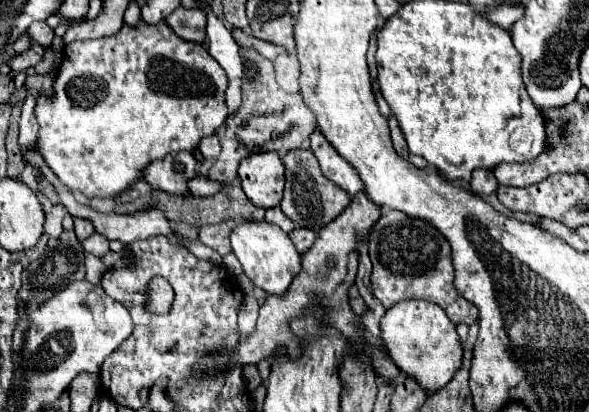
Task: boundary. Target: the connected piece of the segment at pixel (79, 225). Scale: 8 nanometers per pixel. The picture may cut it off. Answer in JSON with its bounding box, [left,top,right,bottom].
[74,218,95,242]

